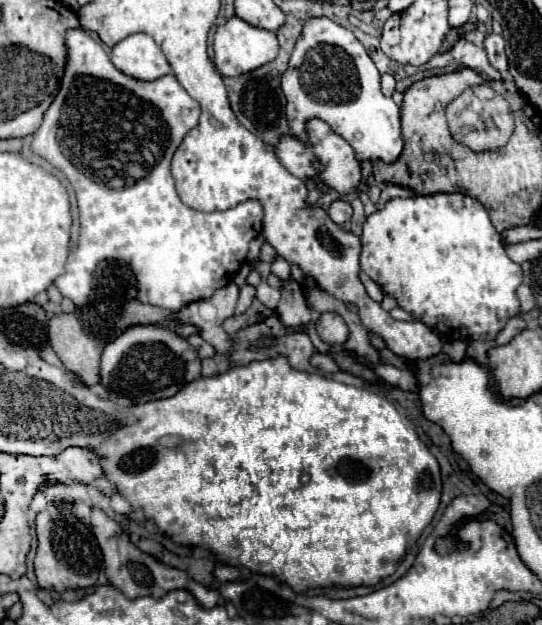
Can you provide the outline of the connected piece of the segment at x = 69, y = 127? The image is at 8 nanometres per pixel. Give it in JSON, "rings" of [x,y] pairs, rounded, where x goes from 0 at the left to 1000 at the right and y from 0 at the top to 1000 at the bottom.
{"rings":[[[149,45],[124,48],[120,74],[124,102],[109,147],[83,179],[79,198],[65,211],[57,234],[65,246],[109,269],[135,294],[149,342],[142,400],[127,406],[120,438],[101,448],[101,458],[116,474],[131,477],[138,490],[153,490],[168,470],[179,422],[186,416],[227,416],[245,435],[256,483],[304,496],[330,496],[352,483],[386,477],[393,464],[430,451],[437,432],[452,422],[459,387],[482,371],[482,326],[459,320],[419,339],[386,342],[341,330],[323,307],[312,262],[338,218],[367,195],[367,163],[338,144],[319,118],[297,122],[282,131],[264,131],[227,118],[208,106],[197,83]]]}

